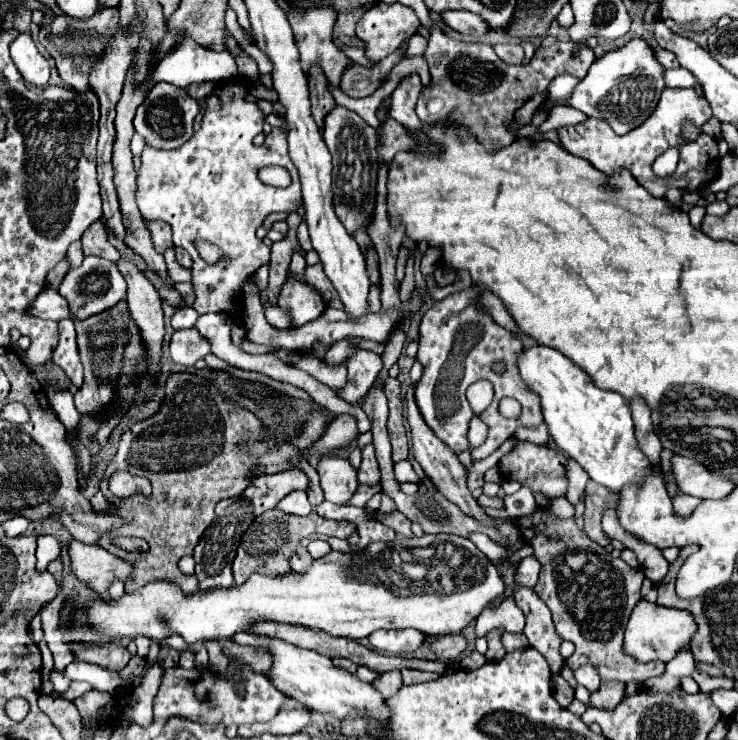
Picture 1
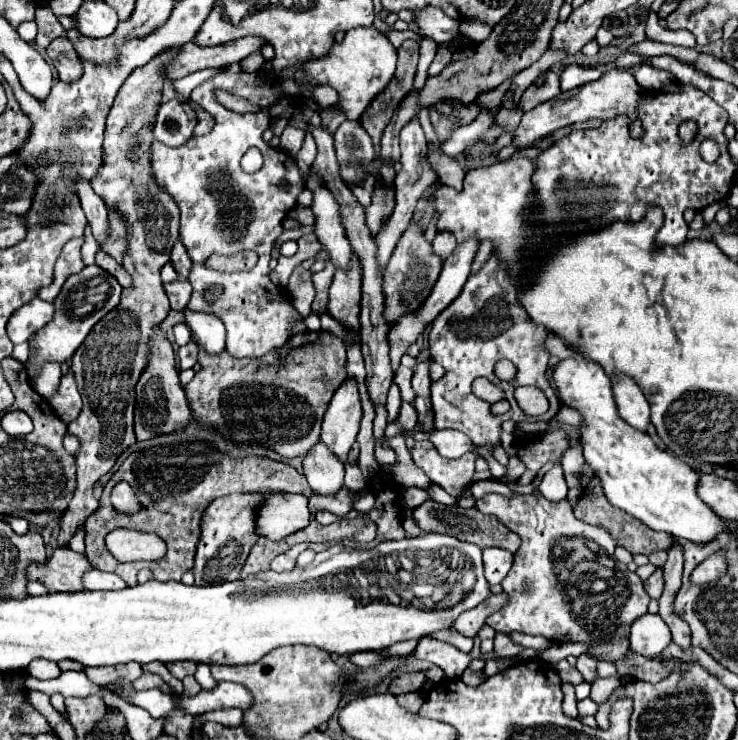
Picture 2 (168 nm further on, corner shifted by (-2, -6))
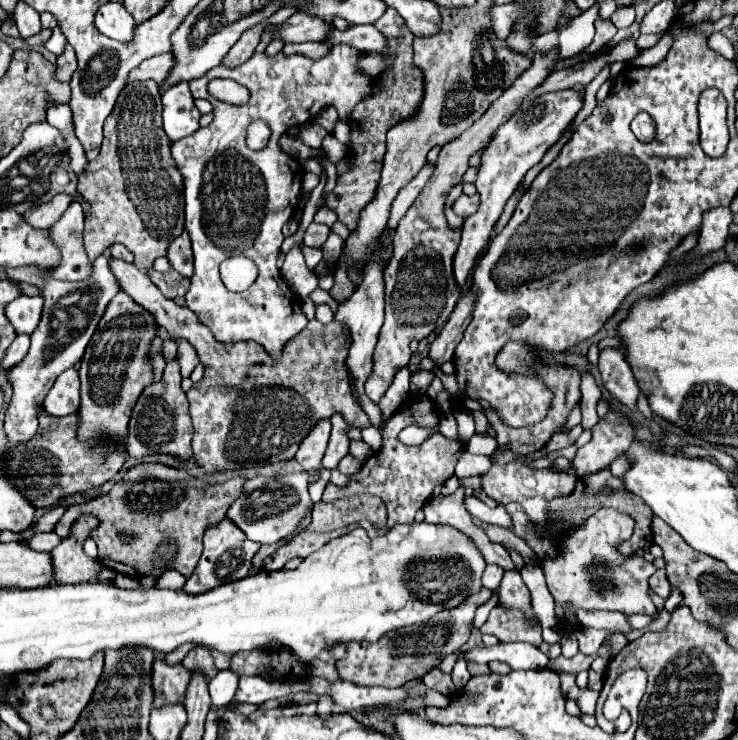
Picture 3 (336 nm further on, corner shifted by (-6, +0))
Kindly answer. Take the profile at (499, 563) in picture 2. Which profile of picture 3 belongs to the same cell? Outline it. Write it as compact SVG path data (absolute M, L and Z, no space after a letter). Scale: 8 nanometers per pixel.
M488 564L486 570L484 570L484 576L482 576L482 586L490 588L490 590L496 590L500 580L502 580L502 574L504 574L504 568L498 566L498 564Z

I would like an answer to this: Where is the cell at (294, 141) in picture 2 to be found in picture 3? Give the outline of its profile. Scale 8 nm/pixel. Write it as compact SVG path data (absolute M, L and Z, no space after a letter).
M308 122L308 124L304 124L304 126L300 128L298 138L300 138L306 146L310 146L310 148L320 148L322 138L324 138L326 134L328 134L328 132L326 132L320 124L316 124L316 122Z

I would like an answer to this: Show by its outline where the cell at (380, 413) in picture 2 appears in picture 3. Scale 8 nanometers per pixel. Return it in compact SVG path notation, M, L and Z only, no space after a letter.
M548 50L546 54L536 52L532 58L532 66L456 140L442 146L436 170L420 196L414 200L414 204L408 208L404 218L400 220L396 234L394 234L394 254L386 266L384 282L386 282L386 320L378 334L378 344L374 352L374 372L370 374L370 380L366 380L366 396L378 404L380 398L386 394L388 386L392 384L394 372L400 366L406 366L412 358L410 354L410 342L422 340L430 332L442 328L446 324L448 316L452 314L458 298L460 288L454 286L454 274L452 274L452 258L458 248L460 230L450 230L444 218L444 200L450 188L458 182L462 182L464 172L468 170L468 160L474 152L484 150L494 132L500 124L504 124L520 106L524 100L530 98L530 94L548 78L548 74L556 68L560 58L560 50Z

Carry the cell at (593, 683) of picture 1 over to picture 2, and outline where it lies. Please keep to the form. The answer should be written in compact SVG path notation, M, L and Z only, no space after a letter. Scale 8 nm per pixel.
M588 654L578 656L576 668L578 668L578 672L582 674L582 678L584 678L586 682L594 682L596 676L598 676L598 674L596 674L596 660L594 660L592 656L588 656Z

